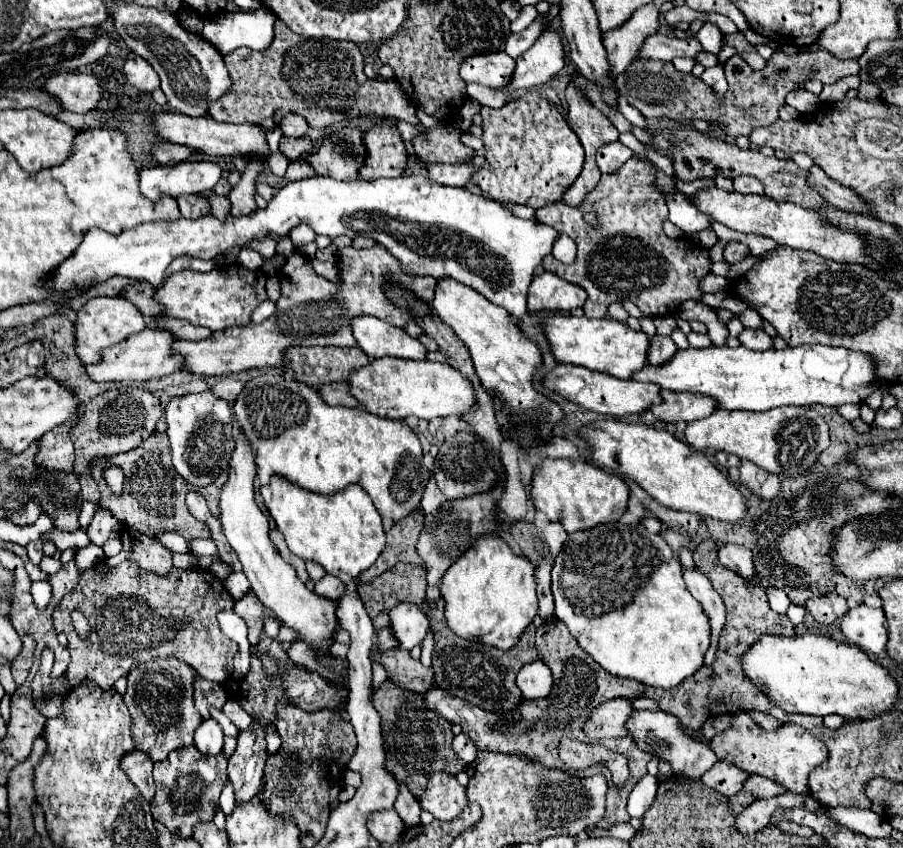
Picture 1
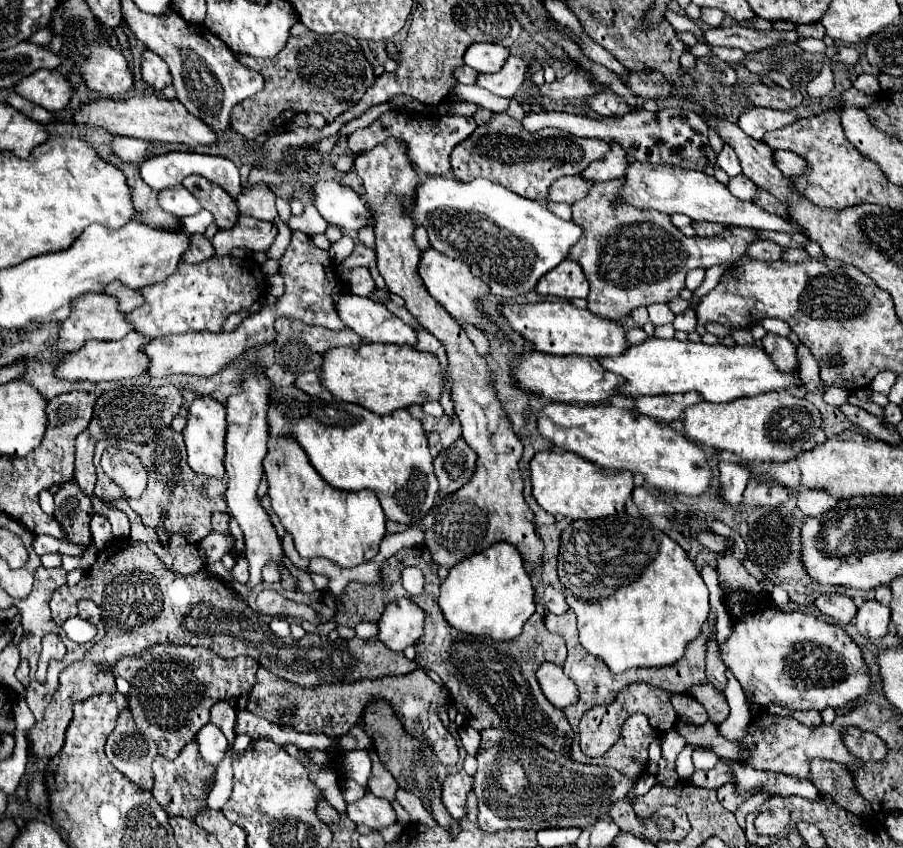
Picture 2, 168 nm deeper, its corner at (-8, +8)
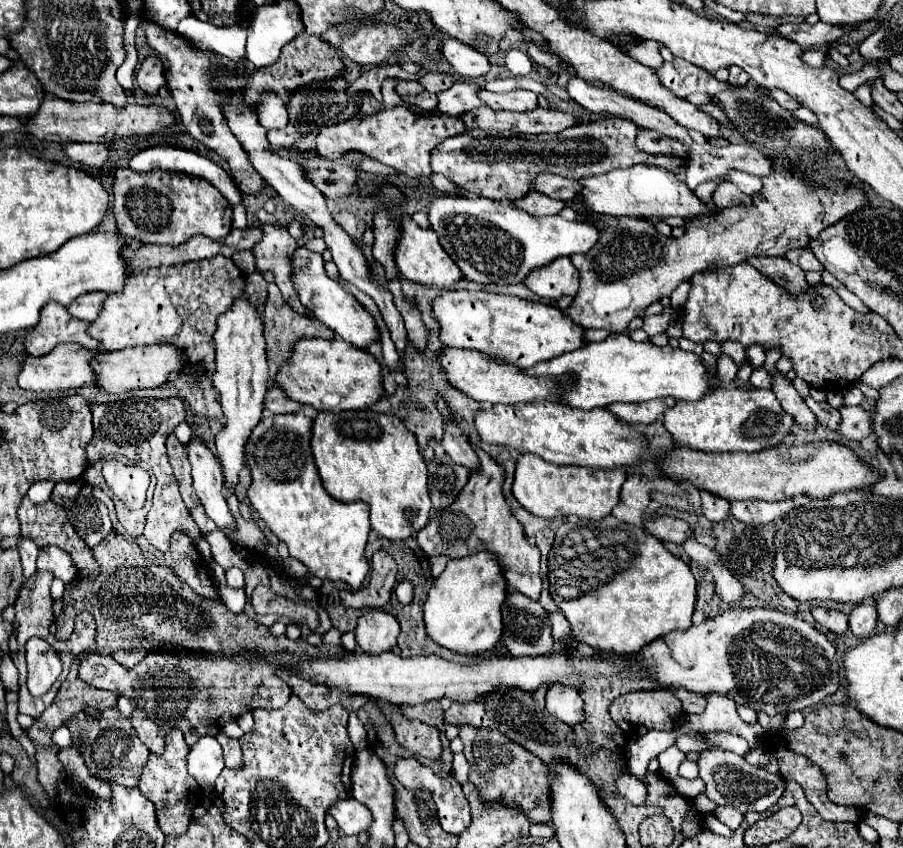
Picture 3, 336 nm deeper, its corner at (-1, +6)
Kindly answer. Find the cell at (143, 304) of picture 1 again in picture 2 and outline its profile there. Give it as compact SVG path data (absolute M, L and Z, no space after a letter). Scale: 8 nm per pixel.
M114 281L114 283L106 285L104 293L118 299L118 311L120 313L130 313L138 305L142 305L142 295L138 291L134 291L134 289L126 289L124 285L120 285L120 281Z

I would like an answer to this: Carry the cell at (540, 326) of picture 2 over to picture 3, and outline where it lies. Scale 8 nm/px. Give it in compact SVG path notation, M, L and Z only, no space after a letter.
M441 291L441 295L433 301L433 311L441 323L441 341L447 347L483 351L495 359L515 363L521 369L589 343L585 339L585 329L573 323L559 307L511 295L487 291Z

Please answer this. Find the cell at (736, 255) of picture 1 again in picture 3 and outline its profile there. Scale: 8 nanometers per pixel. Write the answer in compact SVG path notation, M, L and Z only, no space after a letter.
M751 257L747 259L763 275L771 277L775 283L791 293L801 293L807 289L805 273L799 265L787 261L787 257Z

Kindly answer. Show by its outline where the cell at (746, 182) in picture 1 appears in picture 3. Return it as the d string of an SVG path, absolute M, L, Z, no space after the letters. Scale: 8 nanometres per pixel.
M723 181L715 193L713 193L713 205L717 209L723 209L723 207L731 207L731 205L749 205L751 203L751 197L749 195L743 195L743 191L739 191L733 183L729 181Z

